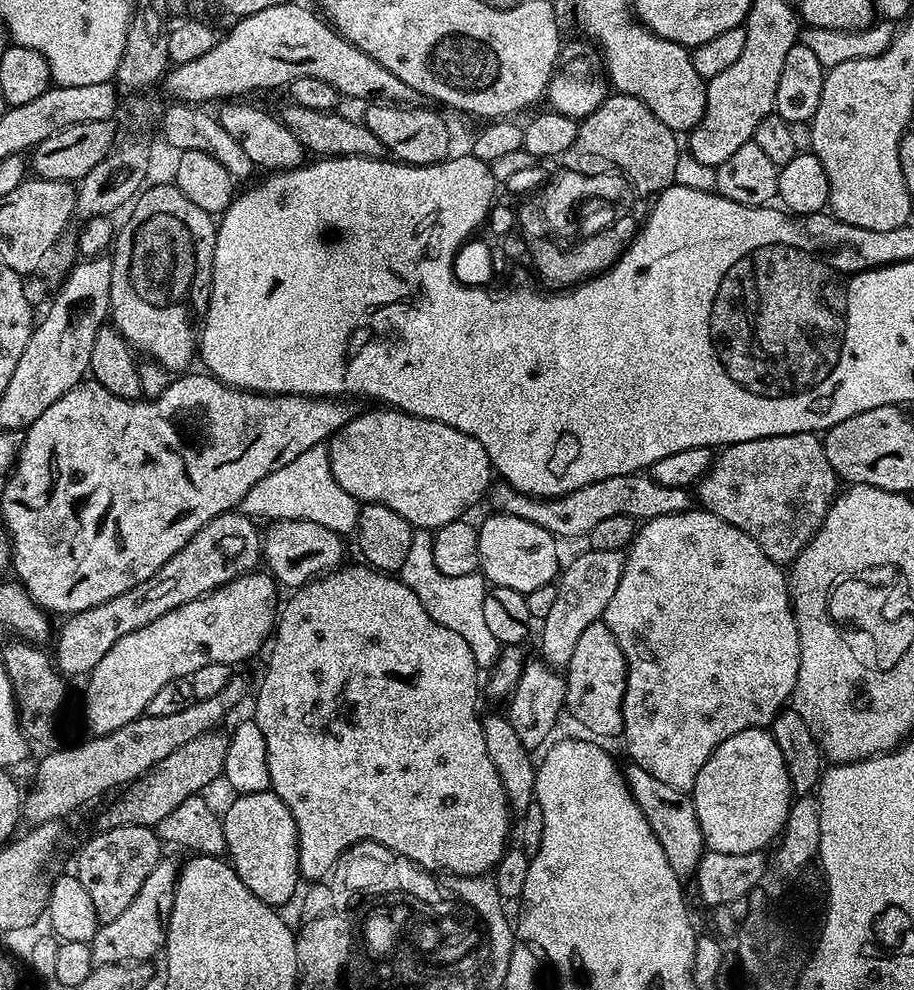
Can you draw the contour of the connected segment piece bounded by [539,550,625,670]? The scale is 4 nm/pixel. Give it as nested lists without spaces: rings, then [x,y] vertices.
[[[584,550],[569,568],[567,565],[559,573],[556,584],[558,598],[550,614],[546,614],[546,618],[539,625],[541,652],[539,655],[545,664],[557,670],[567,669],[570,658],[574,658],[574,645],[578,642],[578,637],[586,631],[586,626],[601,619],[606,606],[610,606],[610,598],[614,598],[614,590],[618,590],[618,582],[622,578],[624,557],[623,551]]]

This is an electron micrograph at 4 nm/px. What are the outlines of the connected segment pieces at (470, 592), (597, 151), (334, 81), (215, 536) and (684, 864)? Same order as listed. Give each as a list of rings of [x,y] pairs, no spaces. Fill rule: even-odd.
[[[417,529],[411,538],[409,557],[403,562],[398,576],[414,590],[427,613],[436,622],[465,639],[474,654],[477,667],[490,668],[495,665],[502,646],[487,628],[486,618],[483,617],[483,603],[488,584],[481,573],[461,577],[442,574],[434,563],[431,533],[427,529]]]
[[[609,94],[592,114],[579,121],[580,129],[572,152],[580,156],[597,156],[619,170],[640,192],[659,194],[674,183],[674,165],[682,151],[676,145],[677,133],[669,130],[638,98]]]
[[[282,2],[278,6],[269,6],[267,10],[258,10],[258,14],[241,16],[228,33],[217,39],[214,50],[202,54],[194,62],[177,64],[169,67],[162,88],[172,95],[173,101],[181,104],[207,105],[207,100],[224,102],[229,98],[240,98],[243,92],[256,92],[259,88],[280,88],[291,86],[298,78],[318,78],[330,86],[341,96],[349,96],[352,100],[363,102],[379,102],[381,104],[403,104],[405,108],[427,108],[430,101],[426,94],[414,90],[407,82],[402,82],[398,74],[390,74],[386,66],[374,62],[370,54],[358,50],[329,24],[323,15],[317,14],[311,7],[303,8],[300,4]]]
[[[238,510],[224,512],[206,522],[206,526],[202,526],[202,530],[198,530],[198,534],[194,534],[194,538],[190,538],[190,542],[186,542],[186,546],[182,546],[182,550],[171,556],[146,582],[126,590],[126,594],[118,594],[118,598],[110,598],[110,602],[102,602],[102,606],[73,612],[61,623],[64,625],[56,636],[55,667],[68,678],[78,675],[79,672],[87,673],[94,666],[98,666],[98,662],[102,662],[106,650],[110,650],[110,646],[114,646],[118,638],[126,638],[126,634],[154,622],[154,618],[162,618],[162,614],[186,602],[194,602],[200,596],[207,596],[215,588],[229,584],[234,578],[243,576],[245,572],[253,571],[262,560],[262,532],[256,527],[258,524],[253,517],[243,516]]]
[[[629,763],[627,767],[623,769],[624,779],[628,782],[634,802],[638,802],[638,810],[646,814],[646,822],[650,822],[654,838],[658,838],[662,851],[666,854],[666,862],[670,862],[674,874],[681,878],[695,877],[706,845],[702,826],[698,826],[698,810],[694,810],[691,795],[682,790],[674,790],[674,786],[666,786],[666,782],[658,782],[658,778],[654,778],[654,774],[646,774],[642,766]]]

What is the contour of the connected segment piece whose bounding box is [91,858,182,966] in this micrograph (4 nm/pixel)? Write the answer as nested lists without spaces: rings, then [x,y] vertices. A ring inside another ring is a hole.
[[[161,858],[150,870],[146,882],[142,882],[142,890],[130,906],[126,906],[123,914],[118,914],[114,922],[101,924],[92,939],[92,963],[101,964],[131,964],[133,962],[148,962],[155,952],[159,953],[166,943],[168,934],[168,919],[174,906],[174,890],[176,879],[180,877],[181,861]]]

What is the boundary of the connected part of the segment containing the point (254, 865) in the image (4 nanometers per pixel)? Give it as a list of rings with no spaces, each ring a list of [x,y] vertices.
[[[269,790],[266,792],[245,792],[243,794],[237,795],[235,797],[236,801],[229,806],[228,809],[223,809],[222,819],[224,821],[224,837],[226,838],[226,856],[230,861],[232,868],[238,874],[238,878],[244,883],[248,889],[254,893],[257,898],[262,902],[271,904],[273,906],[281,906],[287,903],[289,899],[297,895],[298,890],[296,890],[296,883],[301,883],[302,877],[300,875],[300,863],[298,862],[298,834],[296,833],[296,823],[294,818],[290,814],[290,810],[282,802],[282,798],[278,798],[276,793]]]

